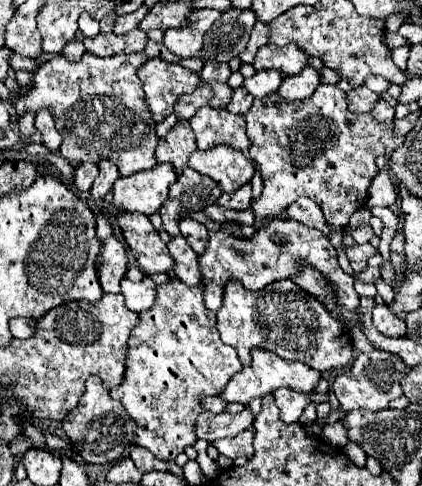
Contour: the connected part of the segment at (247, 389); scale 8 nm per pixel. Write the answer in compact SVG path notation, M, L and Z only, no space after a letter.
M253 349L251 351L253 363L249 367L243 367L237 375L231 377L231 381L227 383L225 391L221 393L221 397L229 403L237 401L247 405L251 399L255 397L263 397L267 393L273 393L279 387L293 387L295 391L303 391L303 393L311 393L315 389L315 385L321 381L321 373L305 363L299 361L285 361L275 353L269 353L265 349Z

